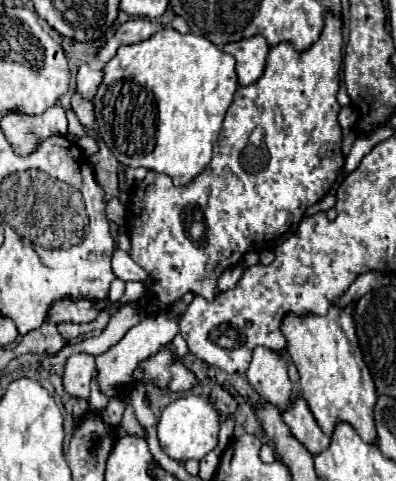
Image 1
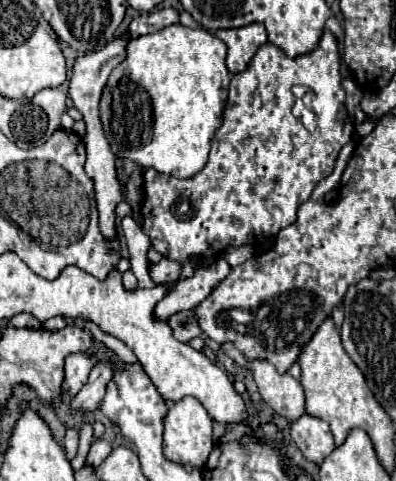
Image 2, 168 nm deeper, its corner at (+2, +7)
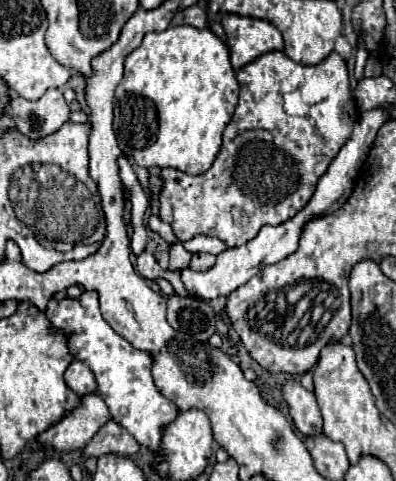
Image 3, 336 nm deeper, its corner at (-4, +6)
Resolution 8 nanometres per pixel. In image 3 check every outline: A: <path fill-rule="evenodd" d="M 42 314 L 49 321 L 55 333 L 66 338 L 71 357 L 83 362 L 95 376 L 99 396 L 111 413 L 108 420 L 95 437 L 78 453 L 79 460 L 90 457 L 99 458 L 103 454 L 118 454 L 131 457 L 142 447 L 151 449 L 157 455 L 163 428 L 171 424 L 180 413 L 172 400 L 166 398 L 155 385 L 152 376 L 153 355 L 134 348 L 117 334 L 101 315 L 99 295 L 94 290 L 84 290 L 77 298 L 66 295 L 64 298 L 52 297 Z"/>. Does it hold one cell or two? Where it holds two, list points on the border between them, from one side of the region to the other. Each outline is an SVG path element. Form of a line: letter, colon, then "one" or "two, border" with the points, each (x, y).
A: two, border (111, 419), (122, 425), (141, 447)

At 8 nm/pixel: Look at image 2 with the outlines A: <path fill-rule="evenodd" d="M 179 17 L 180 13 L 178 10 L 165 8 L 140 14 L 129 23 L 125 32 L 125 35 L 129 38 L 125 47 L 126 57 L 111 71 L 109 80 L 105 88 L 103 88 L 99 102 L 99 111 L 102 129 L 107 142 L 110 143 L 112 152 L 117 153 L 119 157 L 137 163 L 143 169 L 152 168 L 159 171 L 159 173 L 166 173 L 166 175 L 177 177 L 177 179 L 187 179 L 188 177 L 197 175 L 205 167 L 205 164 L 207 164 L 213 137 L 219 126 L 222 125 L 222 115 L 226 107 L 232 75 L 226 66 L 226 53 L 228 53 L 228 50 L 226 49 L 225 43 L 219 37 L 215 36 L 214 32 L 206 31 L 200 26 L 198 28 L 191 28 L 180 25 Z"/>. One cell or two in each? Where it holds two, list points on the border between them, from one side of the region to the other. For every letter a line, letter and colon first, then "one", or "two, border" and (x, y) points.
A: two, border (178, 24), (169, 24), (153, 32), (129, 39)

